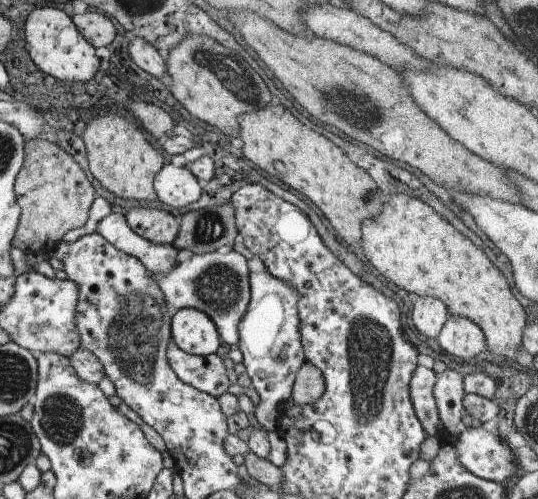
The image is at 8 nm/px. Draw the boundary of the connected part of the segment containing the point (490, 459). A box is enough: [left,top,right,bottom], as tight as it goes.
[456,423,515,483]

